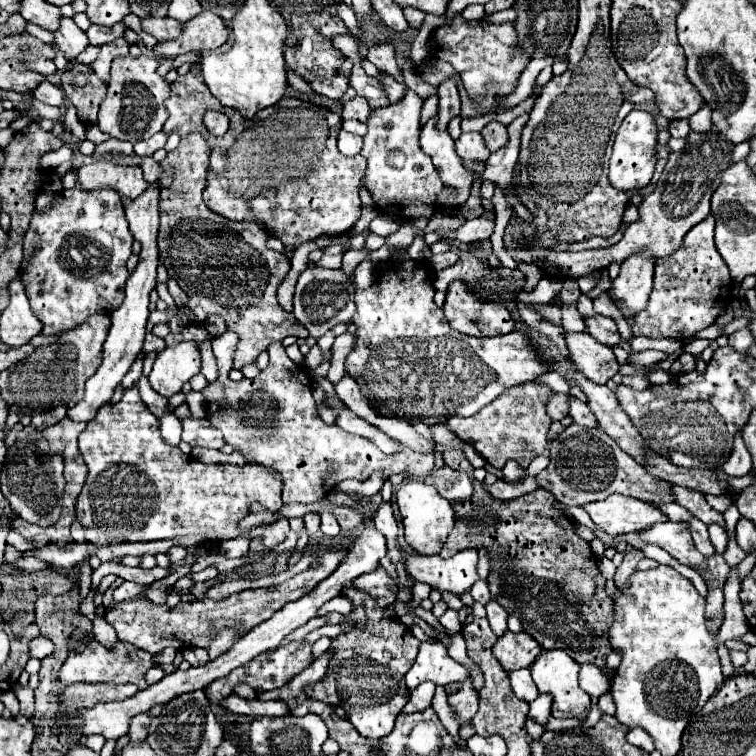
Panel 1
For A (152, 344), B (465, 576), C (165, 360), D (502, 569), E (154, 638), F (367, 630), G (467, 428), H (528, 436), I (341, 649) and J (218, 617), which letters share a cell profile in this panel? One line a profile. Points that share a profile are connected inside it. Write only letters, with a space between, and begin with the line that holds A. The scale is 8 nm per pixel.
A
B
C
D
E J
F I
G H

